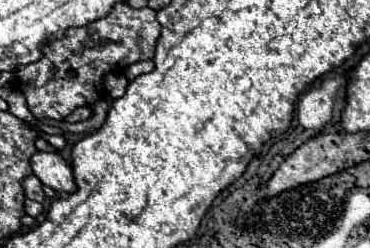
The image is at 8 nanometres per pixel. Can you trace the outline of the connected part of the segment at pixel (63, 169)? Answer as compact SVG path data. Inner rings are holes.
M36 152L32 156L32 170L42 180L42 184L50 188L66 194L76 192L72 166L68 166L62 156L50 152Z

